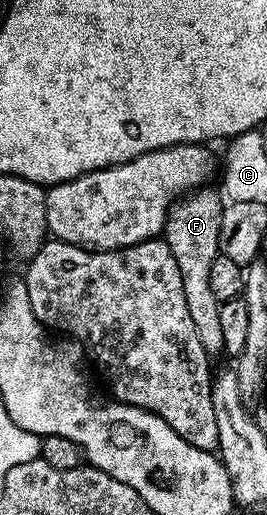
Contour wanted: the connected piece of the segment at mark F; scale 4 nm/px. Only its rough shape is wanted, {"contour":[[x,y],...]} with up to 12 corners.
{"contour":[[189,192],[164,238],[207,355],[224,352],[209,275],[220,253],[224,199]]}

